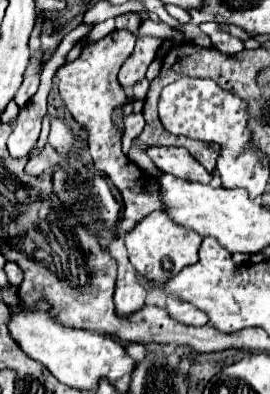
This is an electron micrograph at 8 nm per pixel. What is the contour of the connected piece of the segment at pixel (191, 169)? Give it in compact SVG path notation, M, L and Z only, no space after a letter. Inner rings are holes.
M154 146L148 148L148 156L152 162L166 174L172 174L176 178L200 182L200 184L210 184L212 174L190 156L184 148L174 148L174 146Z

